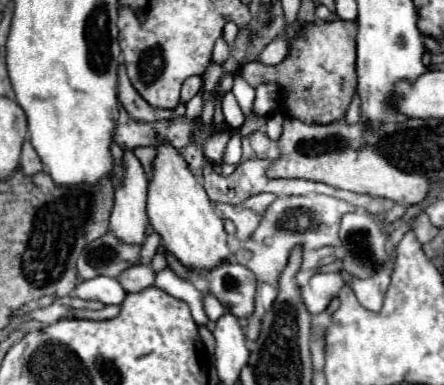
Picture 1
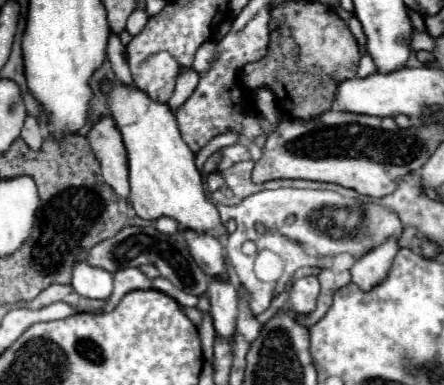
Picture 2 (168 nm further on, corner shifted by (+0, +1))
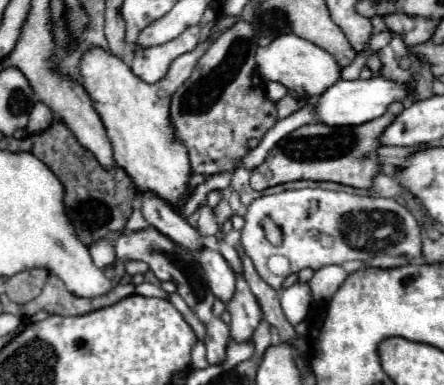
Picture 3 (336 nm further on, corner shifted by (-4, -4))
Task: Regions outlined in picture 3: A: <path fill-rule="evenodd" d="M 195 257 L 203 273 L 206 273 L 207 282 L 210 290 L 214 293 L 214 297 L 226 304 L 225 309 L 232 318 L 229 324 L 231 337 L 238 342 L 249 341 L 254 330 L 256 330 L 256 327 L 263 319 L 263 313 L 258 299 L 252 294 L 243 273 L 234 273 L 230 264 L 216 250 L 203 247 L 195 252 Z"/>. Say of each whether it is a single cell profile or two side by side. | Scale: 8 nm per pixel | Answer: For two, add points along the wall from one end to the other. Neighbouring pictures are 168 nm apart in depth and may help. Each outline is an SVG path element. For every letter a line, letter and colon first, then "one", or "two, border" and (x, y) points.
A: two, border (235, 273), (233, 293), (225, 303)

